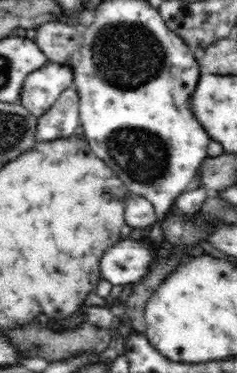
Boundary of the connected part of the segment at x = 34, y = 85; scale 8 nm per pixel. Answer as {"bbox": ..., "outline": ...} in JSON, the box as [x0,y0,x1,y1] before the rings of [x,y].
{"bbox":[19,64,74,118],"outline":[[[44,64],[38,71],[31,72],[24,80],[19,104],[36,118],[42,116],[64,92],[73,87],[74,75],[71,64]]]}

